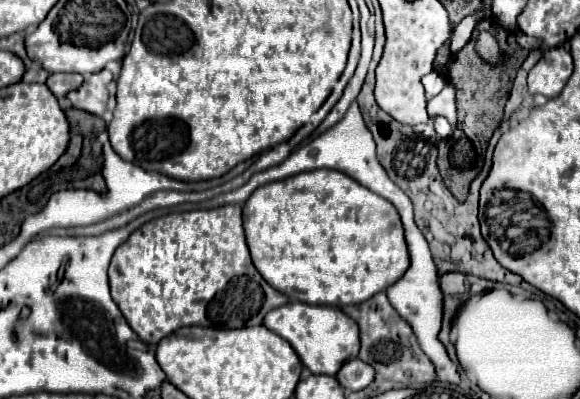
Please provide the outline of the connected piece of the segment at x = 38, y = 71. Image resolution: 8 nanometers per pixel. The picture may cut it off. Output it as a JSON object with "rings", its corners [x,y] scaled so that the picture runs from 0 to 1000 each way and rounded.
{"rings":[[[60,168],[60,173],[45,175],[43,193],[40,193],[38,203],[45,208],[78,208],[81,193],[84,193],[84,183],[78,173]]]}

